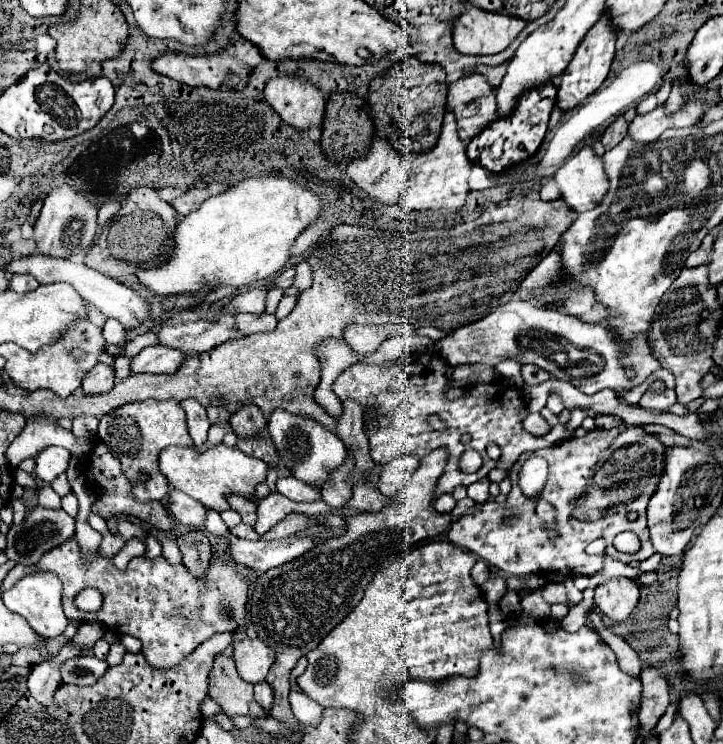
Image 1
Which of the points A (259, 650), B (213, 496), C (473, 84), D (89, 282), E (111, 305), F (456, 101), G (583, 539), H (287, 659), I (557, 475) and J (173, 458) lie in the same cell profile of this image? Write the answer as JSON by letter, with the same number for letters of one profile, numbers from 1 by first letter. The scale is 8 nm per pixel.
{"A":1,"B":2,"C":3,"D":4,"E":4,"F":3,"G":5,"H":6,"I":5,"J":2}

